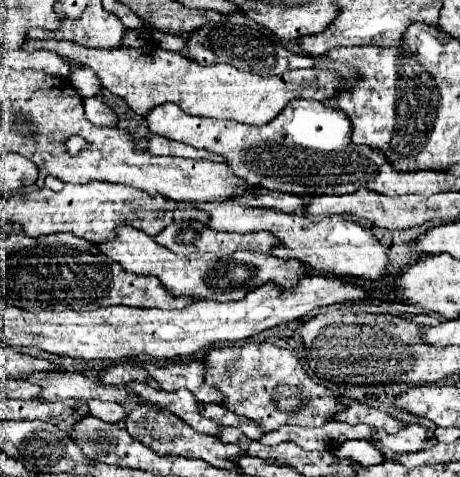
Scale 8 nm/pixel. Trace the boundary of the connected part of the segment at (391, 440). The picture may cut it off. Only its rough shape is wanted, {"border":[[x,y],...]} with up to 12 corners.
{"border":[[408,425],[390,435],[376,433],[378,449],[396,453],[420,451],[428,429]]}

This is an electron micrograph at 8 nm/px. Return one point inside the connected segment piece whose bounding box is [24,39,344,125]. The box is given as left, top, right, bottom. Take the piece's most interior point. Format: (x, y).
(144, 78)

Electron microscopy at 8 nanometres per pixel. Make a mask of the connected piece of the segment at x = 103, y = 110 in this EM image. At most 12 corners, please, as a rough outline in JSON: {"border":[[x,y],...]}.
{"border":[[98,97],[84,99],[86,117],[98,127],[116,127],[118,115]]}

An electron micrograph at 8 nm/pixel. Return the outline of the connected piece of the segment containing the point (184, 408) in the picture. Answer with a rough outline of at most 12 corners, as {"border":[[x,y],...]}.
{"border":[[146,383],[126,389],[168,407],[200,433],[218,435],[222,425],[200,413],[188,389],[168,393]]}

